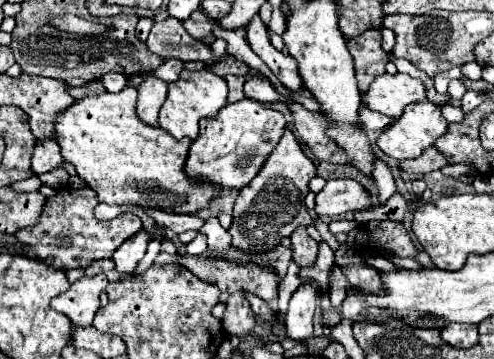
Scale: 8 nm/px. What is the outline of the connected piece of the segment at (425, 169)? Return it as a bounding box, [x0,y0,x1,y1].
[401,147,447,173]

